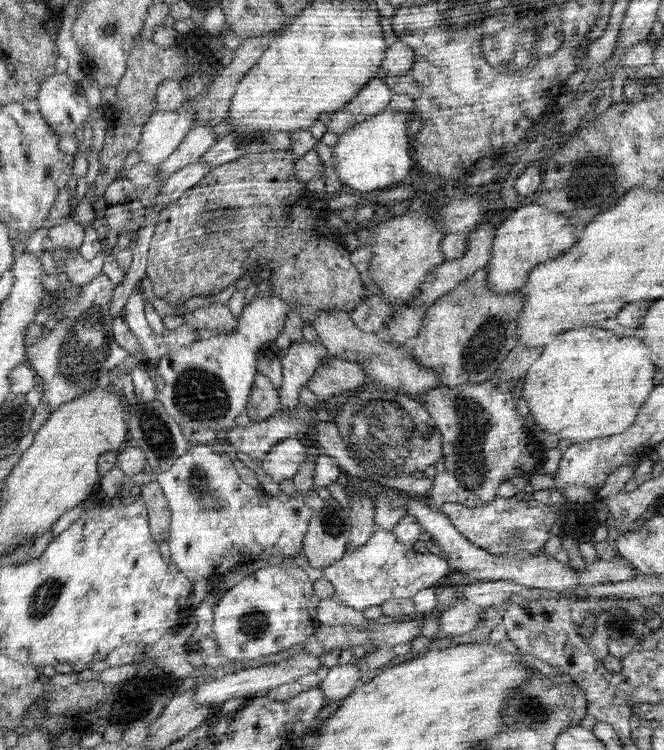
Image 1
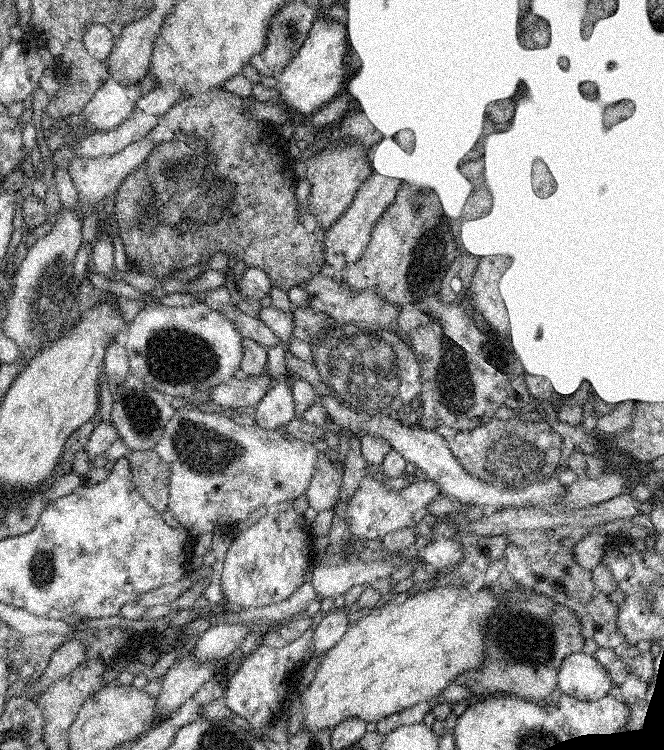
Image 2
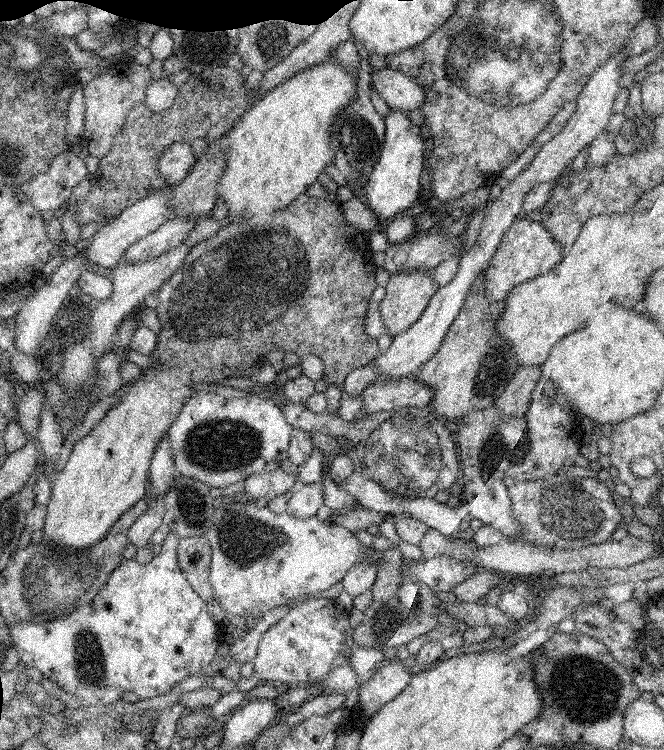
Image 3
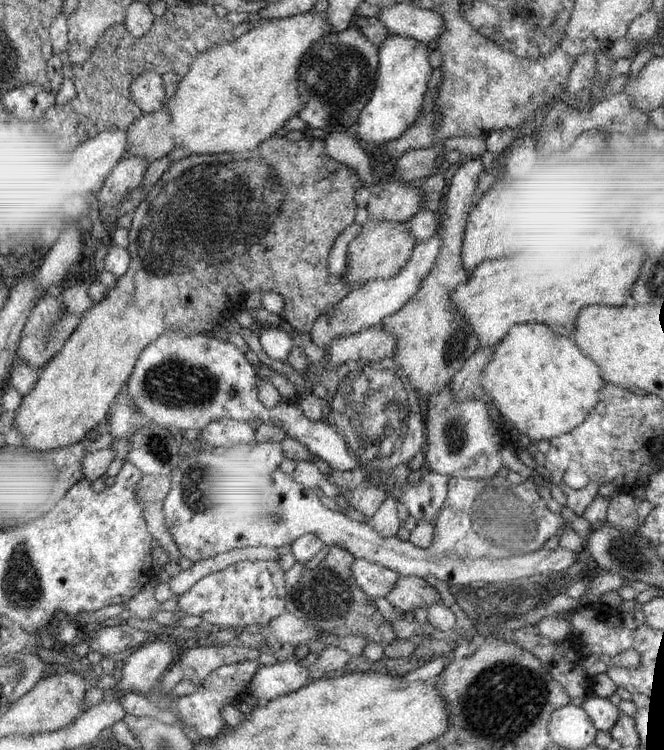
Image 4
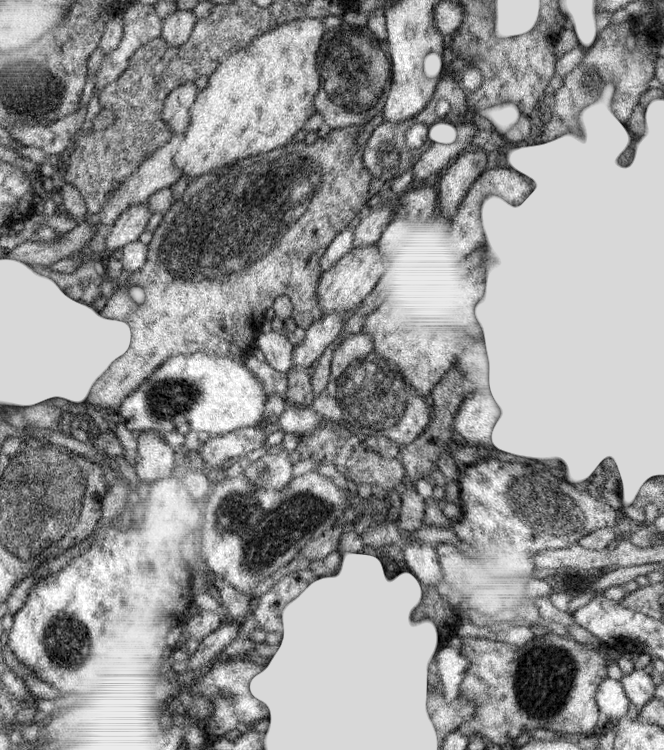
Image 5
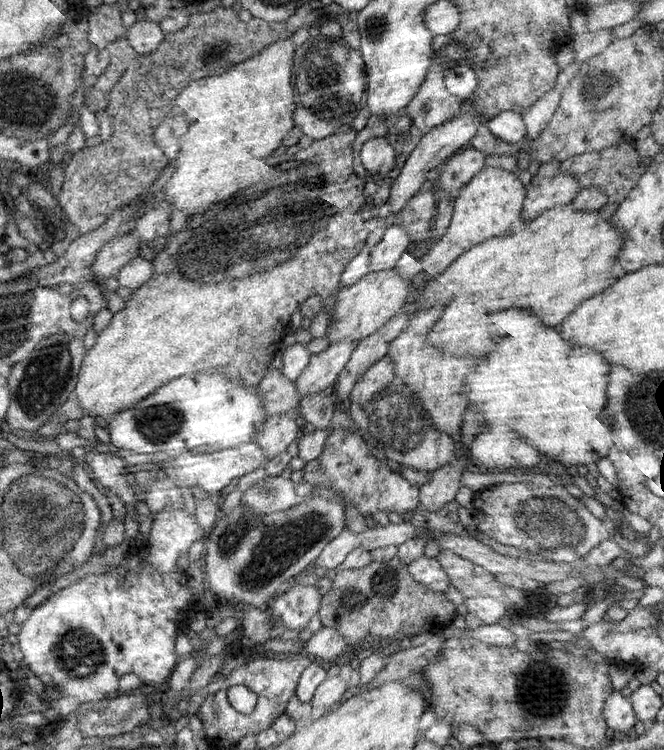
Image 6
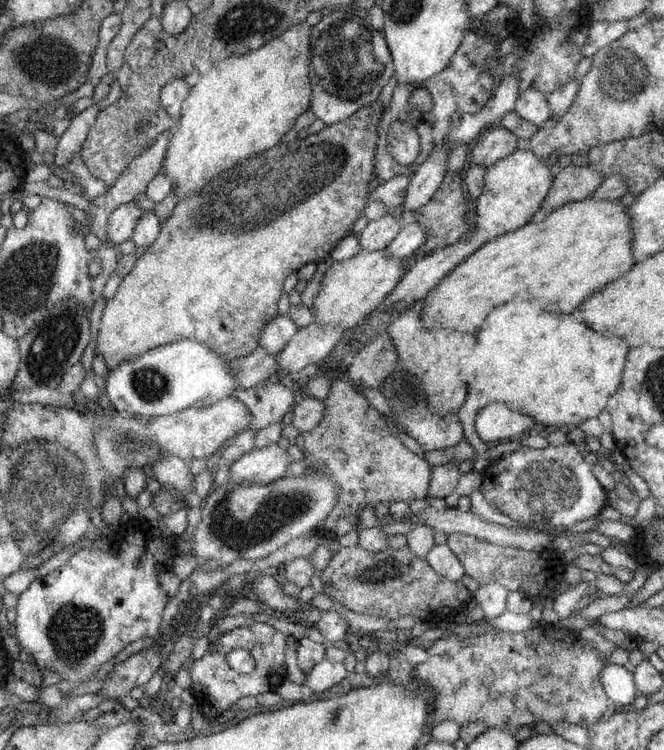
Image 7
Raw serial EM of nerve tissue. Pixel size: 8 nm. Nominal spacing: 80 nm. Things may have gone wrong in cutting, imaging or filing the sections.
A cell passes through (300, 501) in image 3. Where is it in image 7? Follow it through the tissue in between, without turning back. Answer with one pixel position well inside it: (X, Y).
(263, 466)

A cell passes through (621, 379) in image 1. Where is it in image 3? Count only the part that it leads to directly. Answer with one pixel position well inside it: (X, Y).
(609, 362)

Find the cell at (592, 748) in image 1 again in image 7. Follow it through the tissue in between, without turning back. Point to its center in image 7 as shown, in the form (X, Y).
(618, 683)

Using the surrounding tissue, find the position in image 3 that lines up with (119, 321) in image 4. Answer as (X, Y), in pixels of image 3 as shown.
(146, 394)

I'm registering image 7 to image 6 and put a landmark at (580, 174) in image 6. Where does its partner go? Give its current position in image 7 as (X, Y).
(608, 157)

